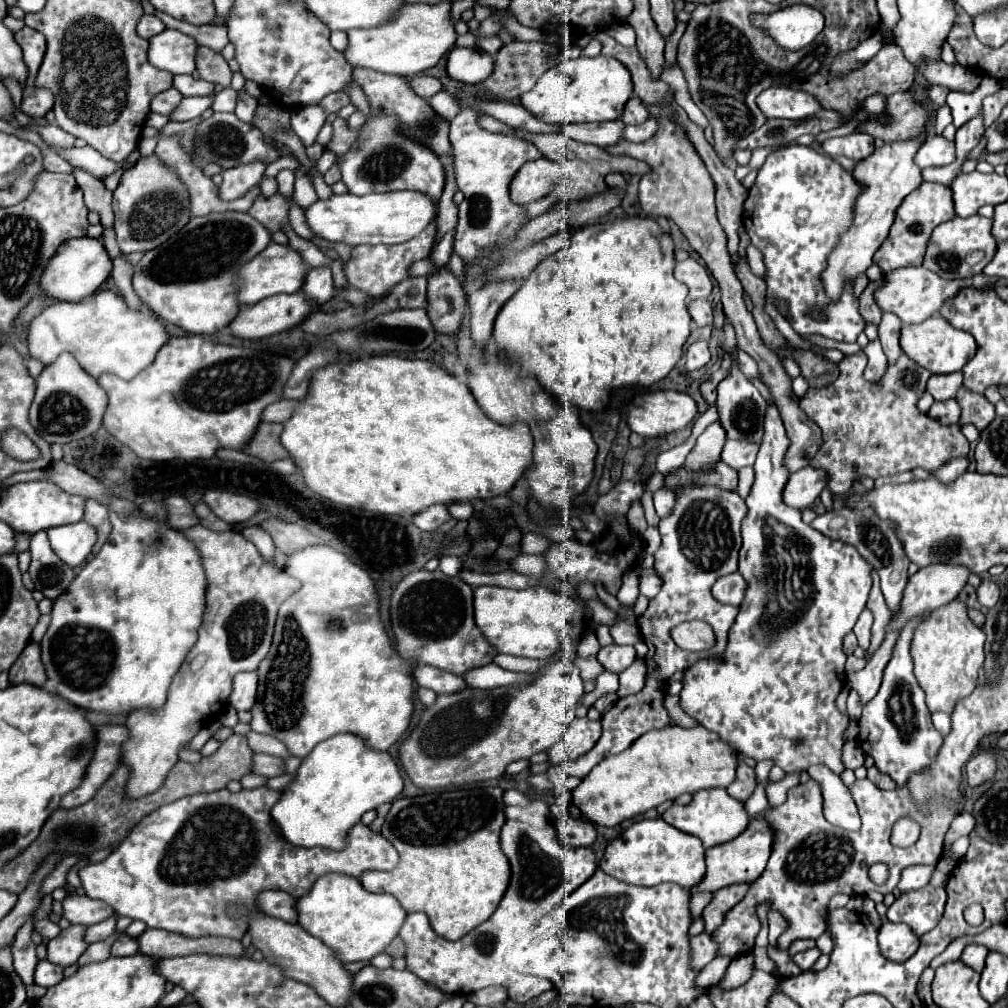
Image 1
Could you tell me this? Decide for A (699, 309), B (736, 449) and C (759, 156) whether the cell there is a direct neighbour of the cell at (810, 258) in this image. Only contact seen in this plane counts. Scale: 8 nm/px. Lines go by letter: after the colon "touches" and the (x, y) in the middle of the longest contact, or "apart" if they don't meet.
A: apart
B: apart
C: touches (766, 158)

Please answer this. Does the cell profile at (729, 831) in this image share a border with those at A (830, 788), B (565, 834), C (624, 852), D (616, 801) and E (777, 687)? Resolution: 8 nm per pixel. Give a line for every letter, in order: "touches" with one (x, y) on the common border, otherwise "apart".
A: apart
B: apart
C: touches (684, 832)
D: touches (709, 788)
E: apart

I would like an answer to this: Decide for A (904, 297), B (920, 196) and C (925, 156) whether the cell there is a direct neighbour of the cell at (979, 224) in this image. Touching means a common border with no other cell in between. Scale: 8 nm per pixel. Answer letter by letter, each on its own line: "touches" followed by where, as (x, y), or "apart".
A: touches (949, 278)
B: touches (930, 237)
C: apart

